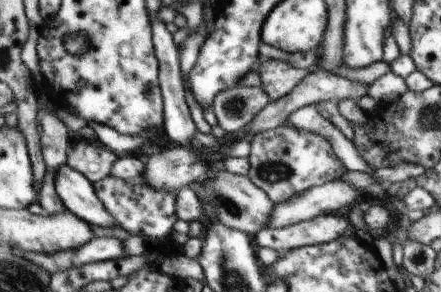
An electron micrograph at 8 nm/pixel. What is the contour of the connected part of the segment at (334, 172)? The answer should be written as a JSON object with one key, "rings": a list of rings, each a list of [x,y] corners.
{"rings":[[[292,124],[261,131],[254,135],[250,145],[250,168],[247,175],[274,204],[289,200],[293,194],[340,179],[347,171],[327,138],[297,130]]]}

